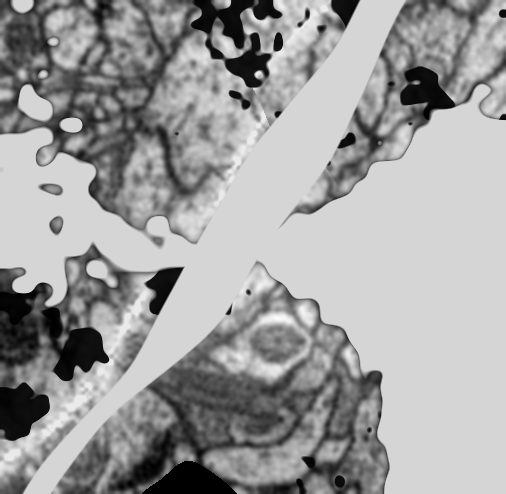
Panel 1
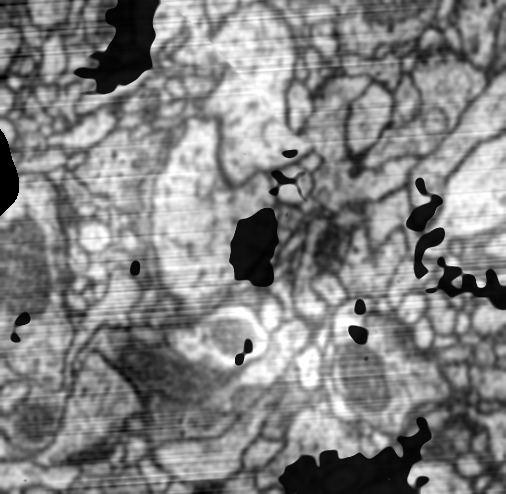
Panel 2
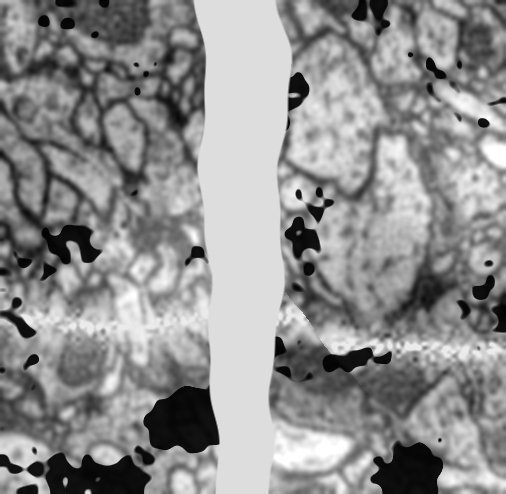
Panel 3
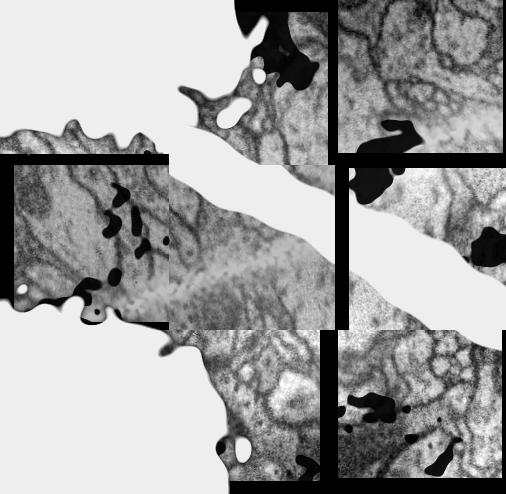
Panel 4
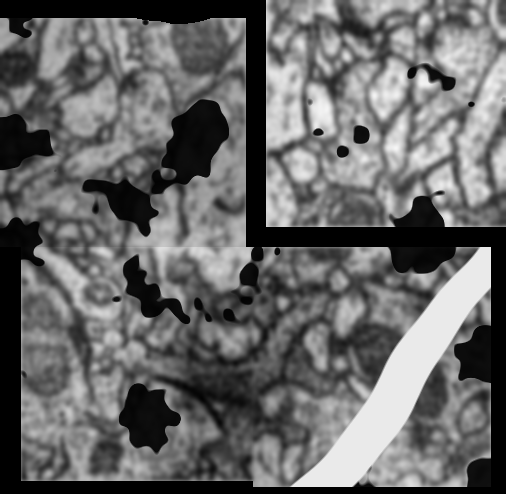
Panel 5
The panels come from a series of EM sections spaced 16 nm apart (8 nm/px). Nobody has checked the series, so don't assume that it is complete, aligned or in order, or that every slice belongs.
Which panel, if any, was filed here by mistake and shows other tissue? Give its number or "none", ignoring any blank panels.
none

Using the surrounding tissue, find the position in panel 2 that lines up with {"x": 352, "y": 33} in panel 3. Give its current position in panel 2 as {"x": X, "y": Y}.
{"x": 236, "y": 1}

